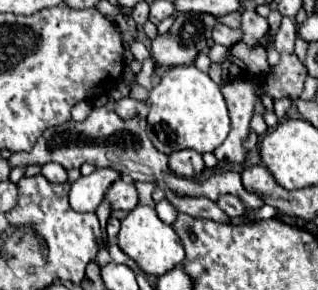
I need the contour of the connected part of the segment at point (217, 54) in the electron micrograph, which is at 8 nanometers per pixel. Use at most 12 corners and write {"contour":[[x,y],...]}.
{"contour":[[219,44],[208,53],[211,62],[221,64],[230,50]]}

